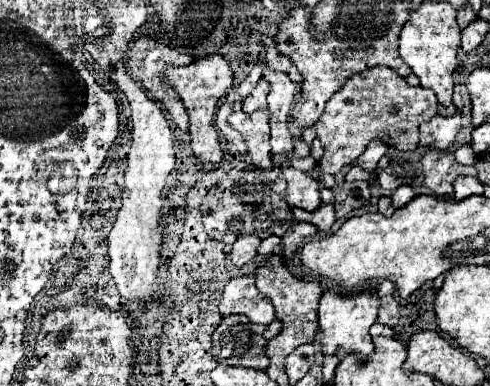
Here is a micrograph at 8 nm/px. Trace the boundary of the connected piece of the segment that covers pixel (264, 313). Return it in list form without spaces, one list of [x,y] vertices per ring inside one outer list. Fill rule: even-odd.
[[[253,275],[231,279],[225,285],[219,311],[221,315],[241,313],[241,315],[247,315],[251,321],[273,321],[275,319],[275,309],[271,301],[265,299],[257,291]]]

